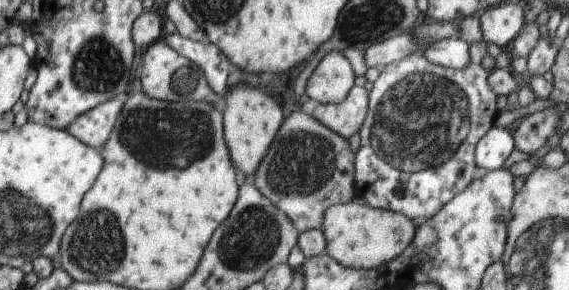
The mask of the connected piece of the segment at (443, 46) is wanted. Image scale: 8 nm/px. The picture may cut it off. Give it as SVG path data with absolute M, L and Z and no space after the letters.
M445 38L429 44L429 46L423 50L422 55L425 56L425 60L429 60L431 64L463 70L463 68L467 68L469 62L471 62L469 46L470 44L467 44L467 42L461 40L461 38Z

